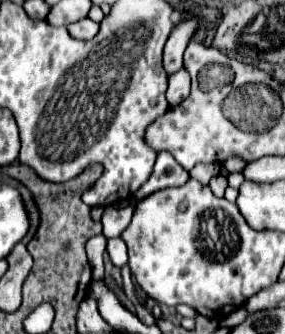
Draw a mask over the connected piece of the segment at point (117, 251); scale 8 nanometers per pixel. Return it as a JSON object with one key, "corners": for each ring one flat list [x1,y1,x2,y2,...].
{"corners":[[115,237,115,239,107,241,107,253,117,267,123,267,127,263,127,247,125,247,121,237]]}

